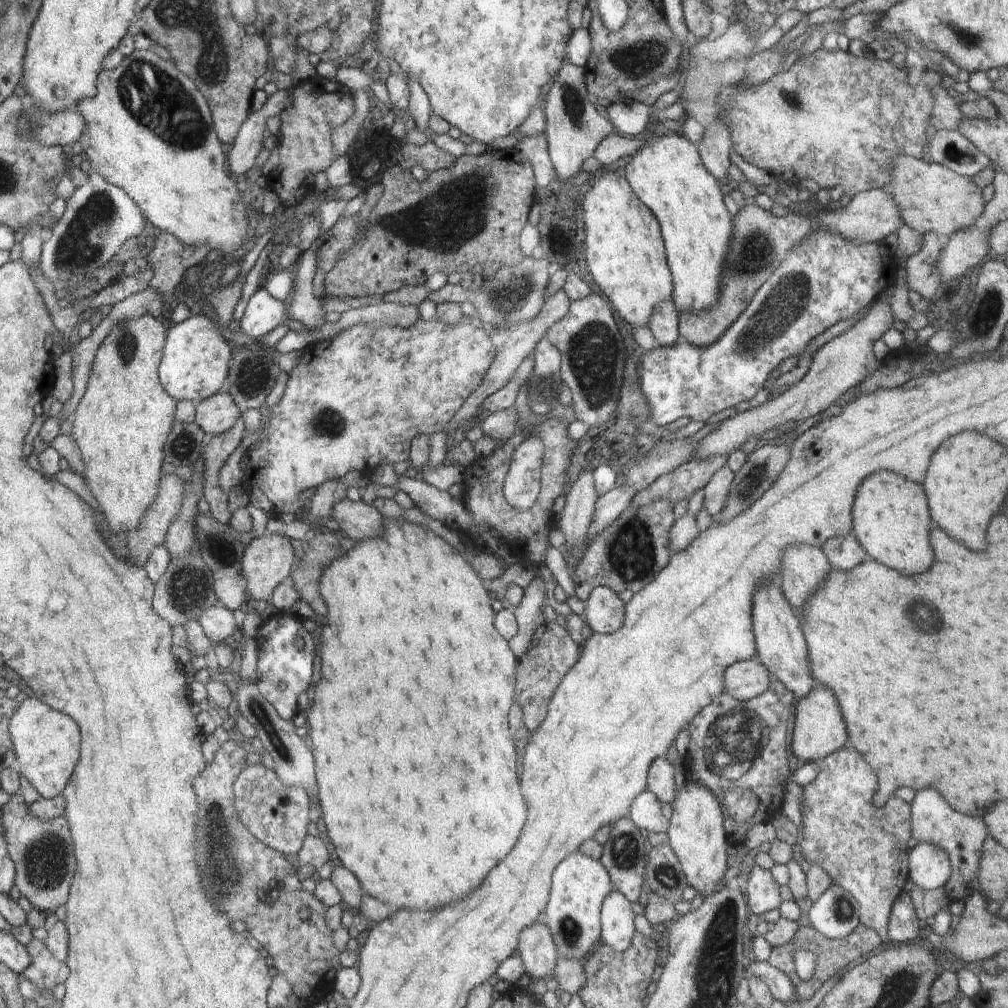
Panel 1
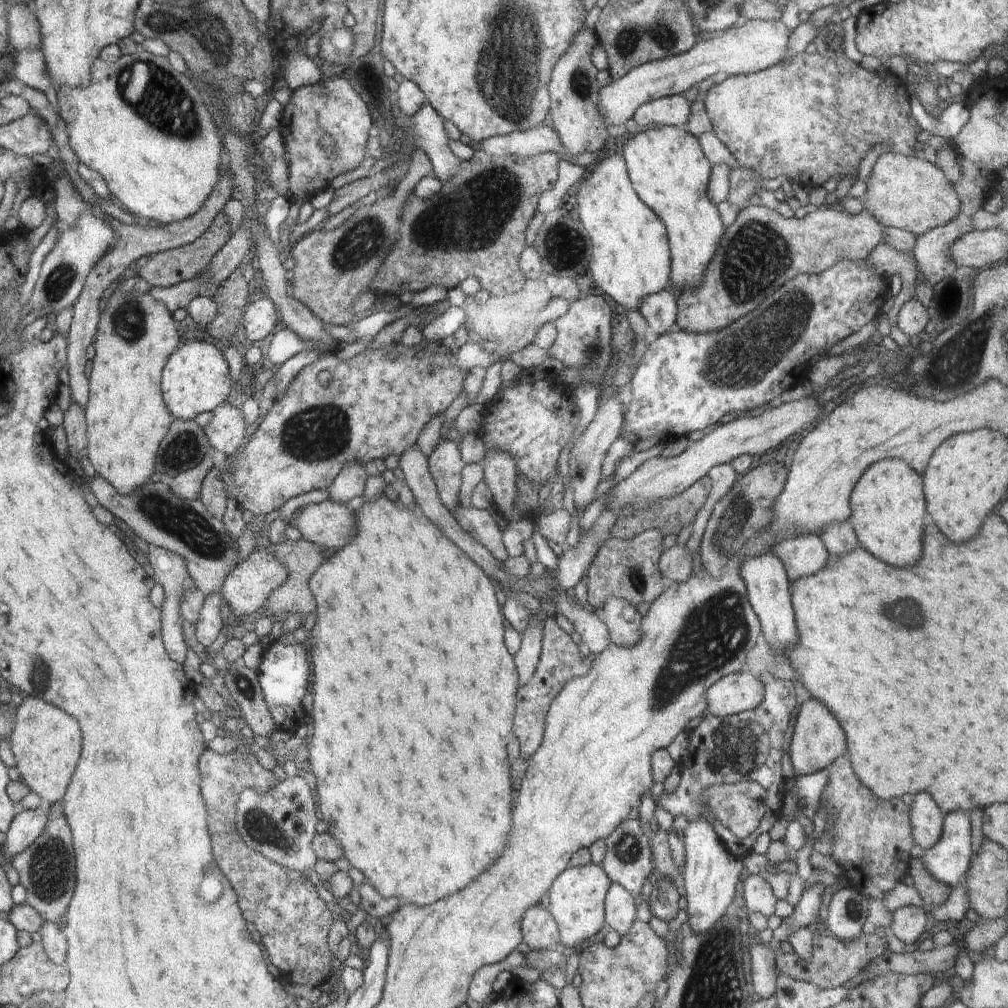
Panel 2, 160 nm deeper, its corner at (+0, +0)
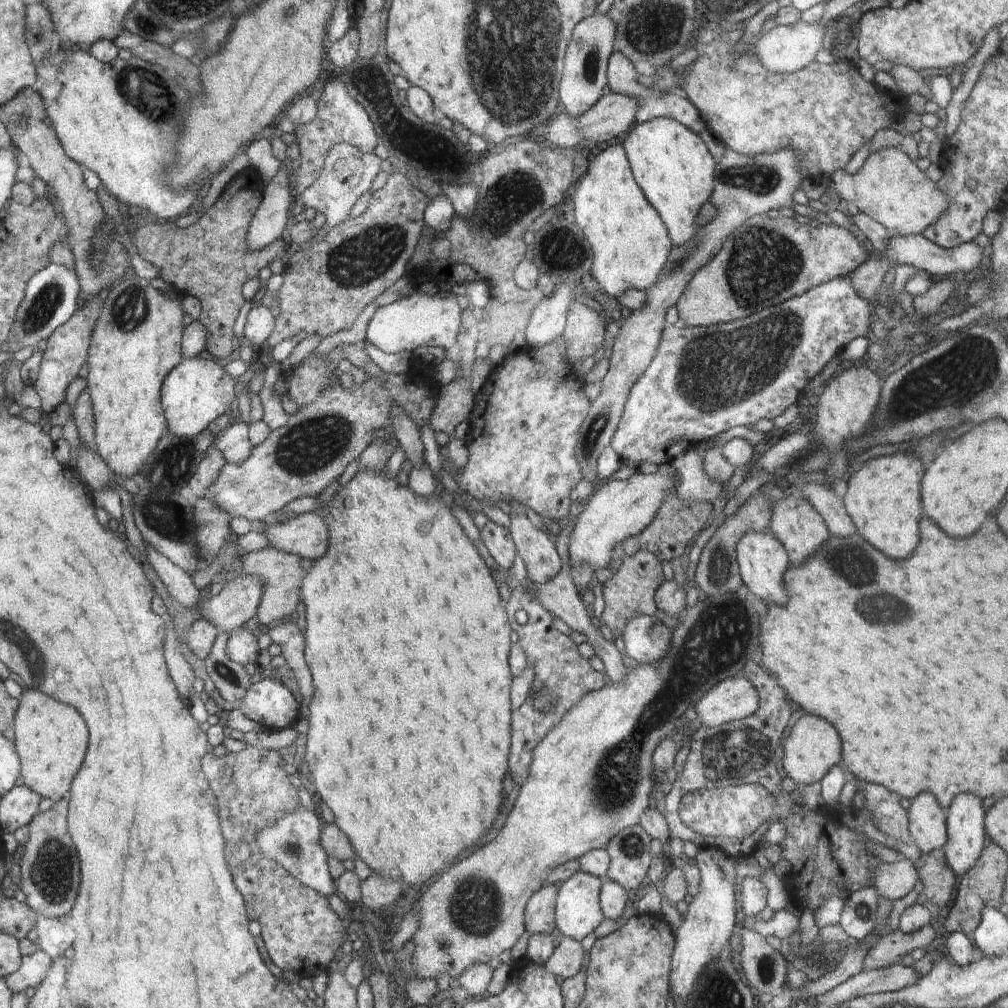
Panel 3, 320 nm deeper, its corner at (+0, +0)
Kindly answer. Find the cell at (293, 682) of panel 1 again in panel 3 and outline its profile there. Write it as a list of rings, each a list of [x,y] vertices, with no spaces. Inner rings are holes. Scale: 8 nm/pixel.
[[[271,678],[251,684],[240,702],[246,718],[270,731],[292,727],[298,718],[298,705],[292,693]]]

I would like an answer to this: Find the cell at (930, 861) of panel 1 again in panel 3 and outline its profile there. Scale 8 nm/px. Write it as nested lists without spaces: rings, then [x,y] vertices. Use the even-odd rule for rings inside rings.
[[[958,794],[950,803],[946,811],[947,843],[942,847],[948,866],[958,874],[964,874],[970,870],[981,855],[982,849],[988,840],[985,831],[985,814],[982,807],[983,800],[973,794]]]

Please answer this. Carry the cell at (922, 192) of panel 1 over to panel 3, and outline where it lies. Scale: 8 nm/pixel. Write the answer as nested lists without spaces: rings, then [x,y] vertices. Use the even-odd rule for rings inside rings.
[[[902,148],[871,152],[855,174],[838,169],[828,181],[840,199],[853,202],[860,213],[867,214],[894,234],[920,235],[948,208],[947,196],[936,183],[925,178]]]

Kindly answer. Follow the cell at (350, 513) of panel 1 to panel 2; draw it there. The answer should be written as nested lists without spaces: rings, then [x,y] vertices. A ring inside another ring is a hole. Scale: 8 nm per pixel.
[[[336,499],[319,504],[311,503],[292,520],[292,526],[296,527],[305,541],[323,549],[341,549],[357,533],[353,512],[346,505],[339,504]]]

